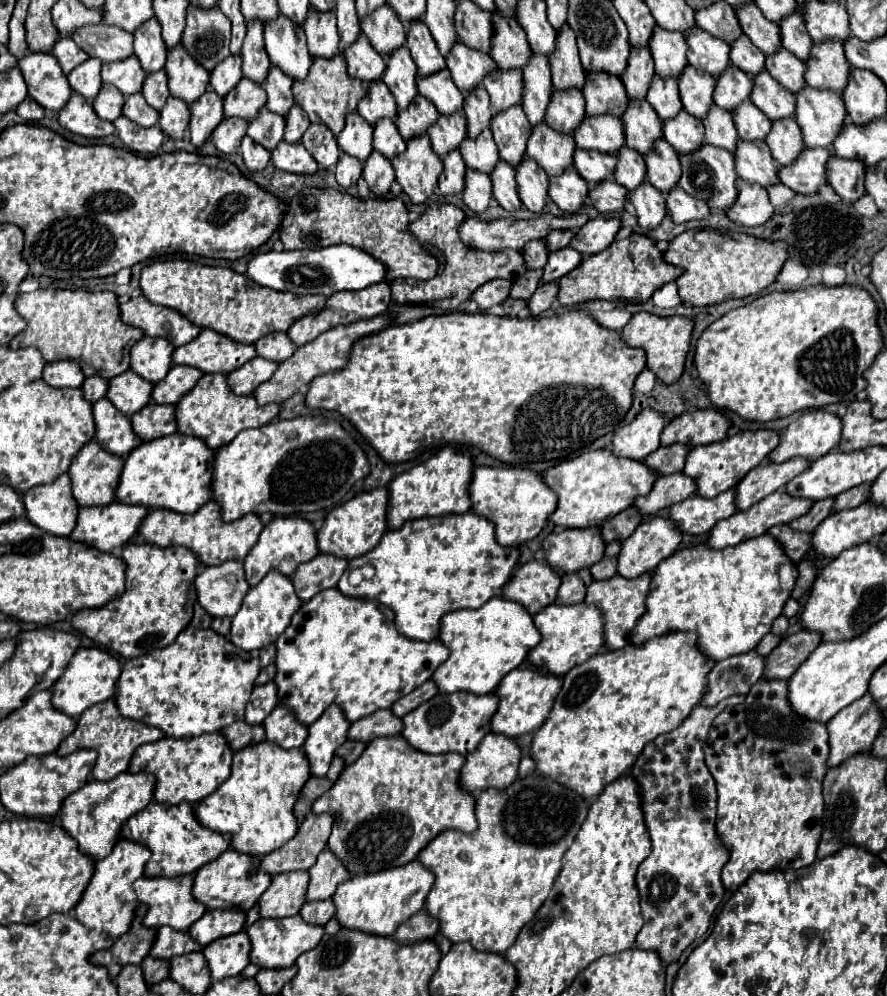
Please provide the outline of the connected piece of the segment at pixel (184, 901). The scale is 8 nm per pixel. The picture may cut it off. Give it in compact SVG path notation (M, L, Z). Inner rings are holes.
M182 875L182 877L174 877L174 879L170 879L170 877L140 877L134 883L134 891L136 891L138 901L148 905L144 925L152 925L152 927L170 925L172 929L188 931L190 925L194 921L198 921L206 911L206 905L202 905L200 901L194 899L192 885L194 885L194 875Z

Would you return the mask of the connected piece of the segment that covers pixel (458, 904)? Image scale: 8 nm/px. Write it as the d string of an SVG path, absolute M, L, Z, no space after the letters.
M544 775L518 779L506 789L486 789L476 799L478 829L474 833L442 831L420 855L420 863L436 875L436 883L426 899L426 911L440 921L440 933L454 943L468 941L478 951L504 953L514 945L520 929L534 917L552 891L562 869L562 857L576 839L590 803L576 791Z

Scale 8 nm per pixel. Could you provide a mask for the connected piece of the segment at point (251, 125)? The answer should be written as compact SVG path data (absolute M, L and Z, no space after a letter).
M262 107L258 115L248 121L248 135L264 149L272 151L284 137L284 117Z

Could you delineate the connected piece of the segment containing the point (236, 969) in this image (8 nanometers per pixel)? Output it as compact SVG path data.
M240 931L224 939L212 941L204 947L204 957L210 965L212 979L224 979L240 975L242 969L250 963L250 937Z

